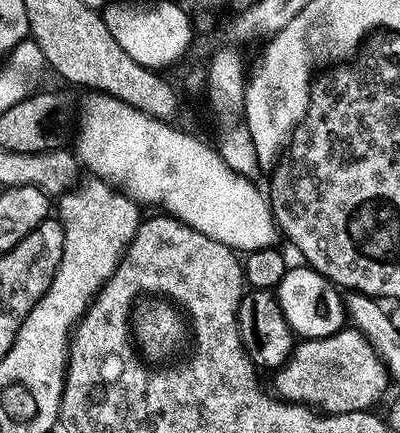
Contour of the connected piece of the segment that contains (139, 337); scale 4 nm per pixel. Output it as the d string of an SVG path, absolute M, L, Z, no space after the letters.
M137 290L129 296L125 306L125 338L129 342L131 354L143 366L145 374L169 374L169 370L183 368L183 364L195 360L197 348L197 328L193 328L193 318L187 304L163 290Z

